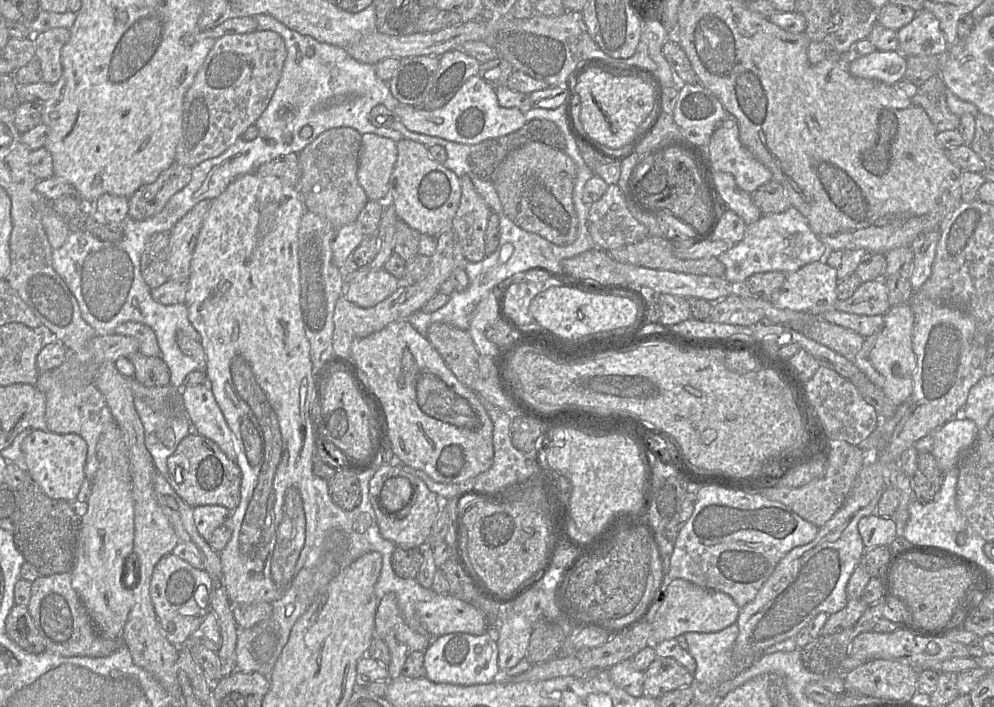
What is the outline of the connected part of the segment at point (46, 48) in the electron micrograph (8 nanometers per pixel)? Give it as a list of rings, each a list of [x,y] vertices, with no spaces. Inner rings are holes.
[[[53,28],[33,37],[36,56],[41,62],[42,79],[55,84],[62,75],[61,50],[70,38],[70,29]]]

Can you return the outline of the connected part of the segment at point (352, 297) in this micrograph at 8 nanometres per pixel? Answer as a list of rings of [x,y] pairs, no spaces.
[[[384,268],[371,270],[360,279],[354,279],[345,285],[344,297],[363,308],[368,308],[392,295],[401,281]]]

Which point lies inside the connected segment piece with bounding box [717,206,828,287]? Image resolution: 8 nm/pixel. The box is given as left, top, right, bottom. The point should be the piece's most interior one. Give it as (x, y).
(784, 242)

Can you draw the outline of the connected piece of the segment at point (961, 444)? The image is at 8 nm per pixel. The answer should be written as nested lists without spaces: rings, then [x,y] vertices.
[[[962,416],[950,420],[932,433],[933,448],[931,454],[943,472],[956,468],[963,452],[977,438],[976,424]]]

